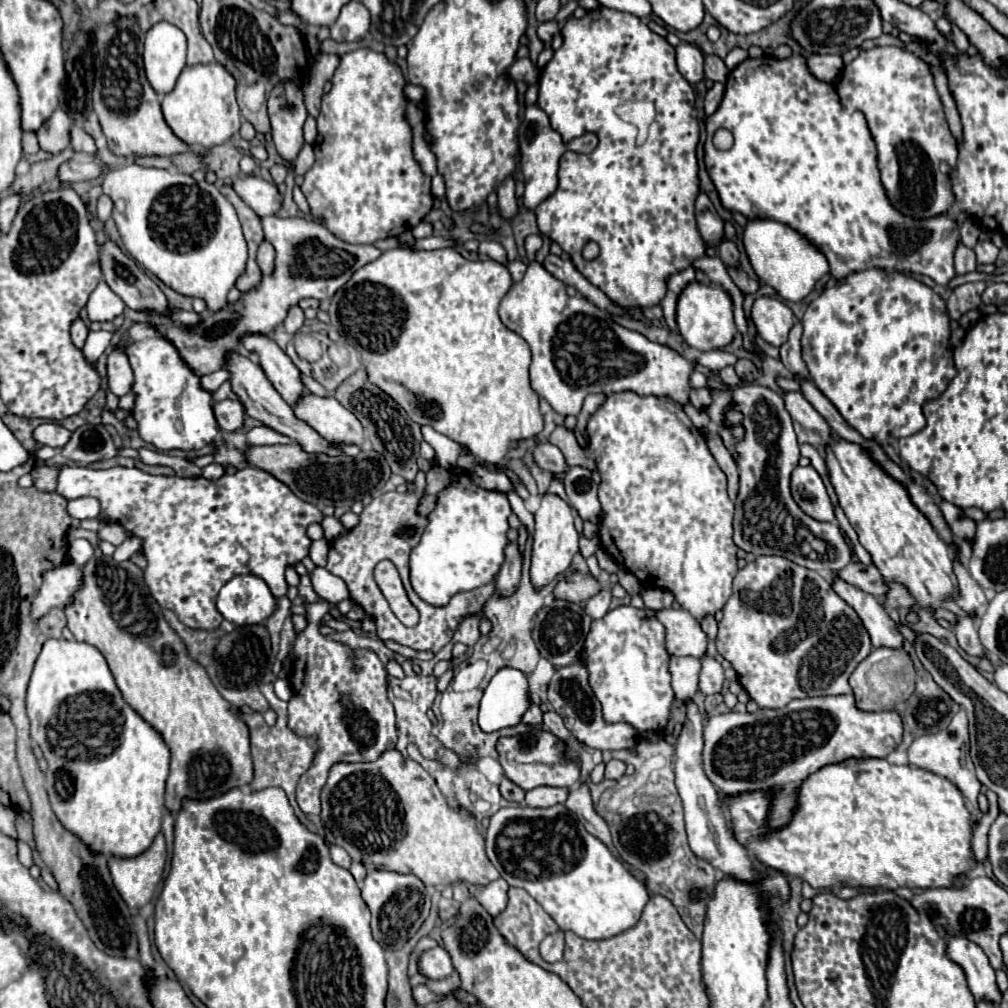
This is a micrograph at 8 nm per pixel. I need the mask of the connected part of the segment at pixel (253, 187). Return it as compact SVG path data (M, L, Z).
M243 175L233 179L233 189L259 217L275 215L281 209L283 197L279 195L277 187L259 175Z

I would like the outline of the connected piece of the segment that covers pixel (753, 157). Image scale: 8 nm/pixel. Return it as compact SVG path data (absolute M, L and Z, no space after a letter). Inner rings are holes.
M747 57L729 71L723 101L717 111L707 117L705 129L705 167L723 207L733 213L743 213L747 219L775 219L801 233L825 255L831 277L837 281L851 273L875 267L927 275L939 287L947 287L955 277L953 255L961 243L957 221L949 217L949 213L937 215L937 219L909 219L909 215L901 215L901 211L889 203L889 197L881 187L877 147L869 135L865 115L861 115L861 111L847 113L839 103L835 85L819 81L809 71L805 57ZM721 127L729 129L735 137L729 151L719 151L711 143L713 133Z

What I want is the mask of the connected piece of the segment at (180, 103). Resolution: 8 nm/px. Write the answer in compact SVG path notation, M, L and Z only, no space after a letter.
M219 63L185 67L173 91L161 97L161 111L171 131L185 145L201 145L205 149L211 149L229 141L239 133L241 127L241 113L235 99L235 79Z

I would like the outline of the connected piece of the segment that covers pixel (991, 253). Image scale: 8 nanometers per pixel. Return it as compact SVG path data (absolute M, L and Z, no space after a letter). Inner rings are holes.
M989 239L977 241L977 245L973 247L973 251L975 251L975 255L977 255L977 263L981 263L981 265L985 265L985 263L995 263L997 253L999 253L999 249L997 249Z

